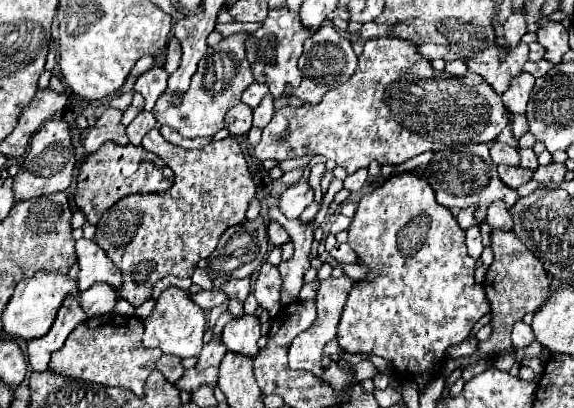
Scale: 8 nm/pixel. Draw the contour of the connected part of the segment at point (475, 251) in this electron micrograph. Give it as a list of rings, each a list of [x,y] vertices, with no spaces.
[[[473,225],[465,231],[467,235],[467,249],[469,249],[469,255],[473,259],[479,259],[481,257],[481,251],[483,251],[483,243],[481,243],[481,231],[479,231],[479,225]]]

